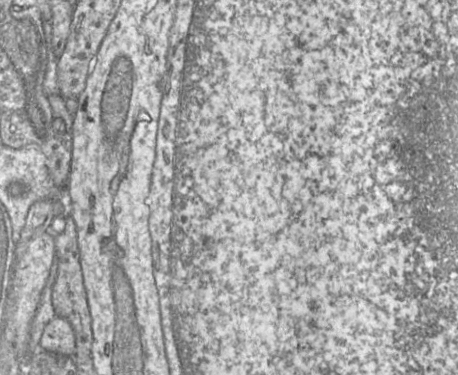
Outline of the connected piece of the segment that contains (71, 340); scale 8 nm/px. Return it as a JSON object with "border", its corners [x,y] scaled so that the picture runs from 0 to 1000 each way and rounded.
{"border":[[[120,843],[92,888],[87,928],[114,941],[162,949],[164,891],[153,859],[142,848]]]}

